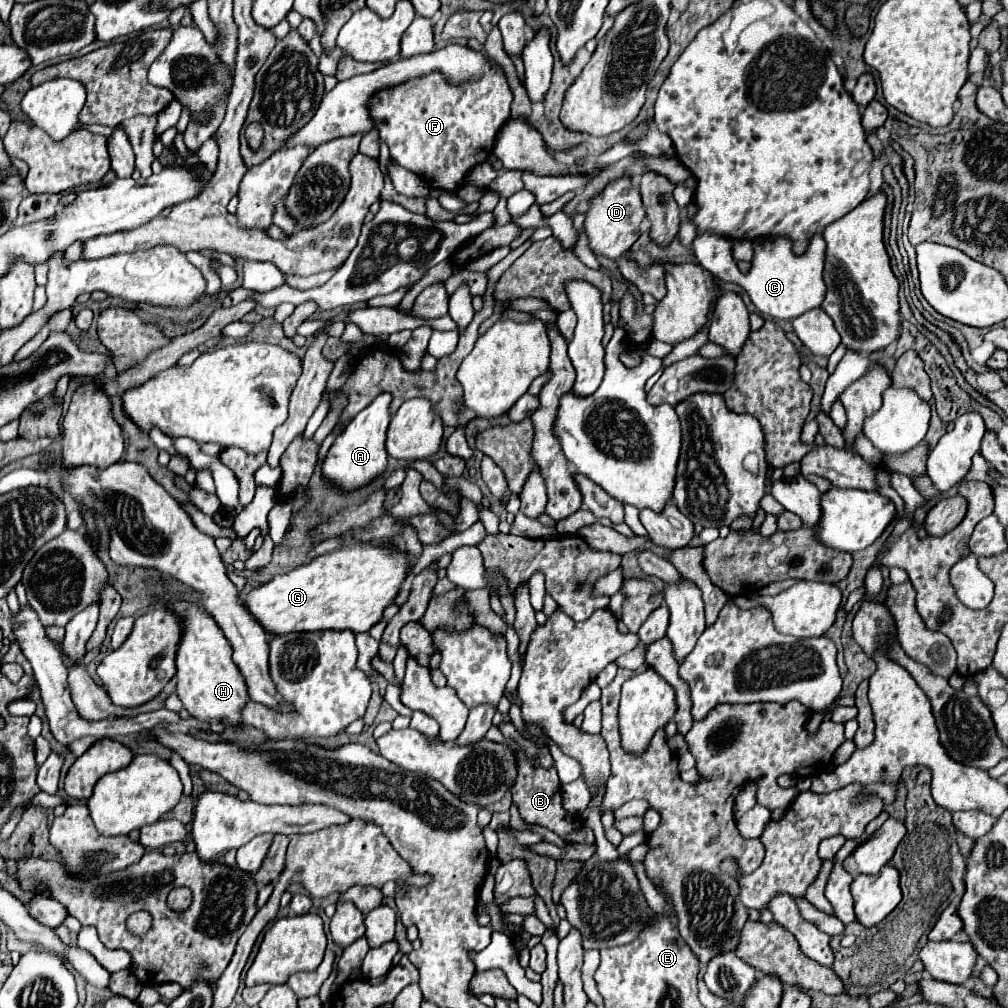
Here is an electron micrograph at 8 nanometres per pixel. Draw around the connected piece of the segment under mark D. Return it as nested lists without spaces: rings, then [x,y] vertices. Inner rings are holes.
[[[621,176],[609,182],[603,192],[599,192],[589,202],[589,210],[585,212],[585,232],[589,236],[589,246],[595,254],[603,254],[611,260],[621,258],[633,242],[639,238],[639,224],[645,218],[645,208],[641,204],[639,190],[631,186],[629,176]]]

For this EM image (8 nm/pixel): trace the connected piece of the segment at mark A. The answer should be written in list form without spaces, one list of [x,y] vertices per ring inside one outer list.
[[[387,392],[379,394],[373,400],[373,404],[369,404],[365,410],[357,414],[357,418],[351,420],[351,424],[343,430],[343,434],[335,440],[335,444],[327,452],[327,458],[323,462],[325,478],[329,478],[333,484],[337,484],[343,490],[355,490],[385,472],[387,466],[385,434],[391,420],[389,404],[391,404],[391,394]]]

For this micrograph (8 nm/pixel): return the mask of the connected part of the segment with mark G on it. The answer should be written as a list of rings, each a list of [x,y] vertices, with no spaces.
[[[349,542],[347,546],[323,554],[287,574],[275,576],[263,586],[251,590],[241,604],[273,636],[317,630],[369,632],[383,618],[383,610],[393,604],[407,576],[407,560],[399,548],[383,548],[367,542]]]

